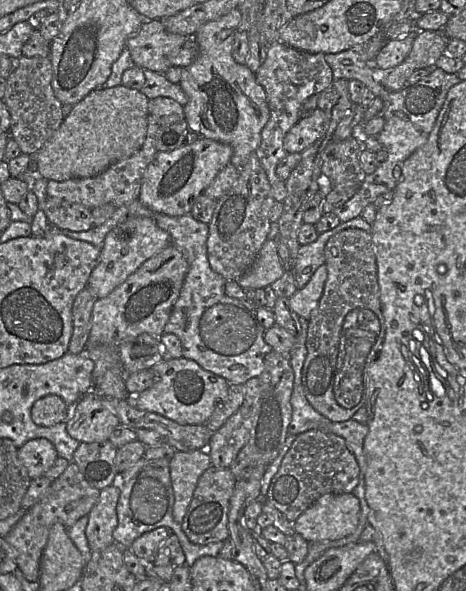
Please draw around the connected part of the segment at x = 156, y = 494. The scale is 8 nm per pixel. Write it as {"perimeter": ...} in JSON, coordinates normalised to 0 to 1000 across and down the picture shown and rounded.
{"perimeter":[[[303,775],[262,799],[253,810],[260,832],[249,856],[253,885],[242,898],[242,912],[262,929],[279,927],[283,919],[303,905],[341,892],[356,892],[380,905],[401,959],[410,959],[433,941],[468,942],[481,917],[459,917],[444,922],[416,920],[391,897],[388,885],[373,880],[373,834],[361,777],[315,778]]]}

